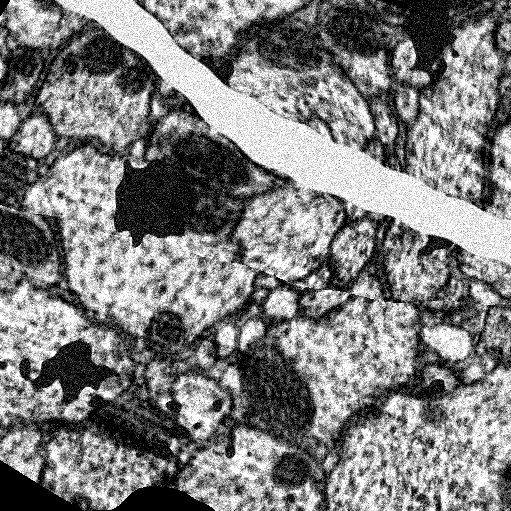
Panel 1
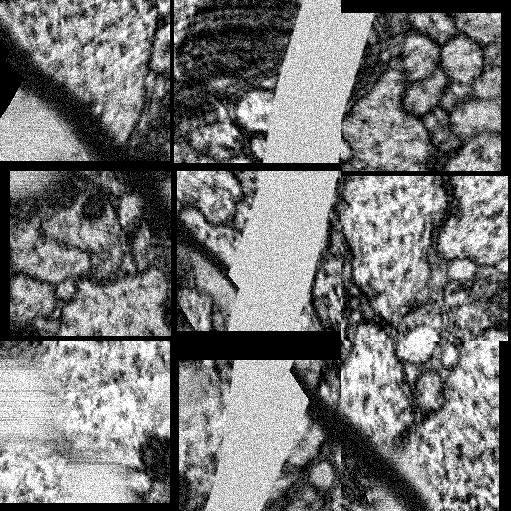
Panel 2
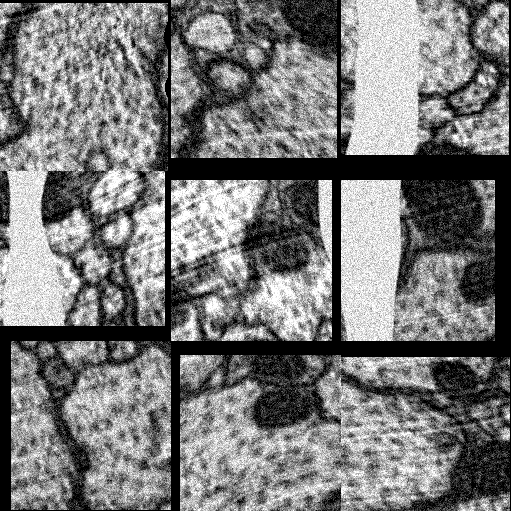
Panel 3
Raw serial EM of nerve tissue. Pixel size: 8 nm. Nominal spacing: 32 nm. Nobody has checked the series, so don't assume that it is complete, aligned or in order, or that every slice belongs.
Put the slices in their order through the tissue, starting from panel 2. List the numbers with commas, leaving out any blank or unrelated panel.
2, 3, 1

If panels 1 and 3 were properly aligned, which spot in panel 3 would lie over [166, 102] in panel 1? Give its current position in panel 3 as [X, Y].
[218, 322]

